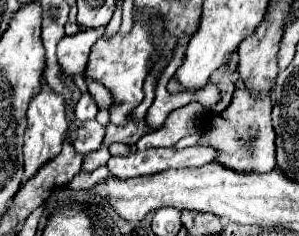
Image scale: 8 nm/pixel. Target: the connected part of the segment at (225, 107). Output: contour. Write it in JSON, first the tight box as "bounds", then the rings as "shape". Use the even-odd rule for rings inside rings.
{"bounds":[199,59,275,173],"shape":[[[229,59],[211,77],[211,81],[217,83],[221,89],[221,101],[215,105],[219,119],[211,121],[213,127],[209,127],[203,133],[199,143],[219,149],[217,159],[225,167],[243,169],[243,171],[261,171],[261,173],[271,171],[275,167],[275,131],[271,125],[271,99],[269,95],[265,95],[259,101],[255,101],[243,87],[237,71],[231,77],[227,77],[225,73],[227,65],[229,65]]]}

